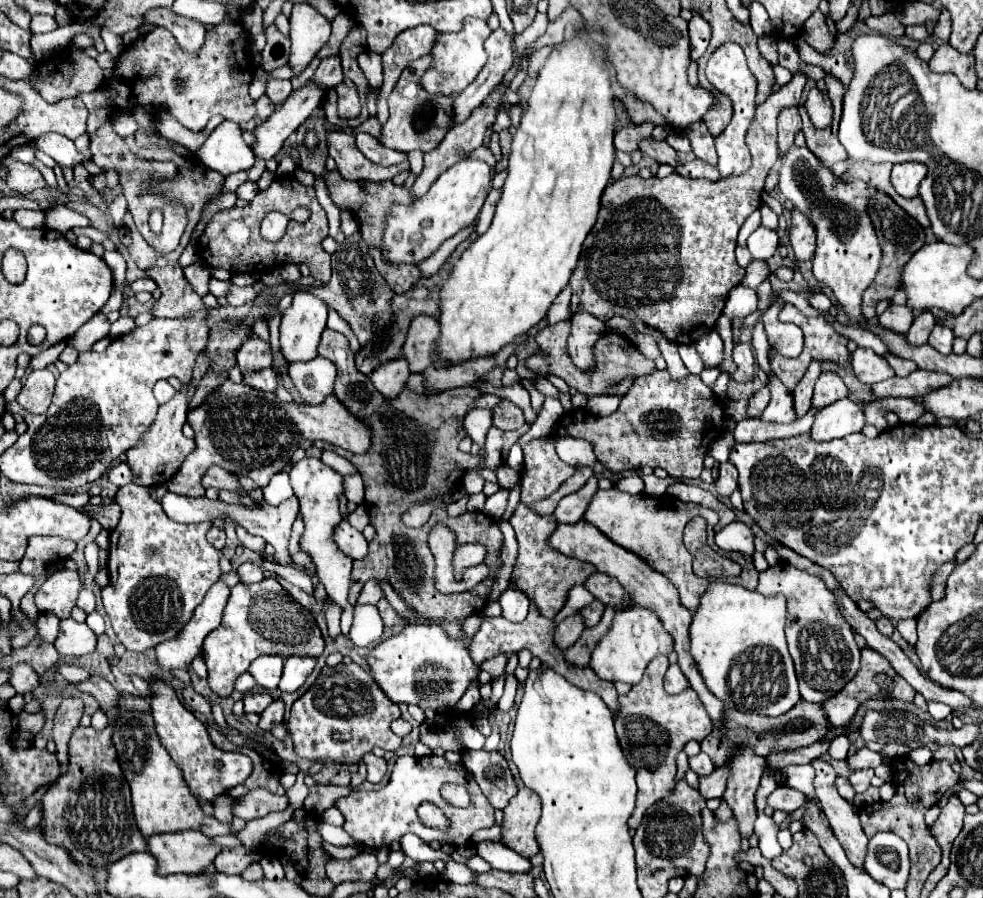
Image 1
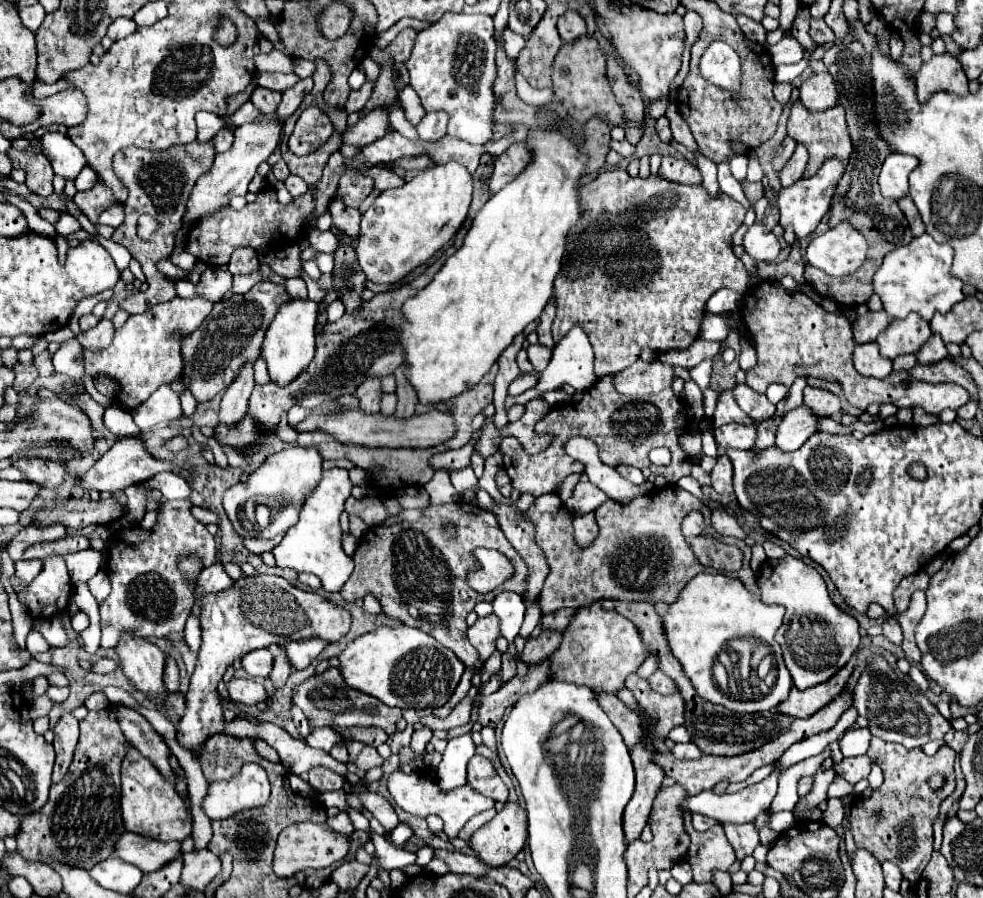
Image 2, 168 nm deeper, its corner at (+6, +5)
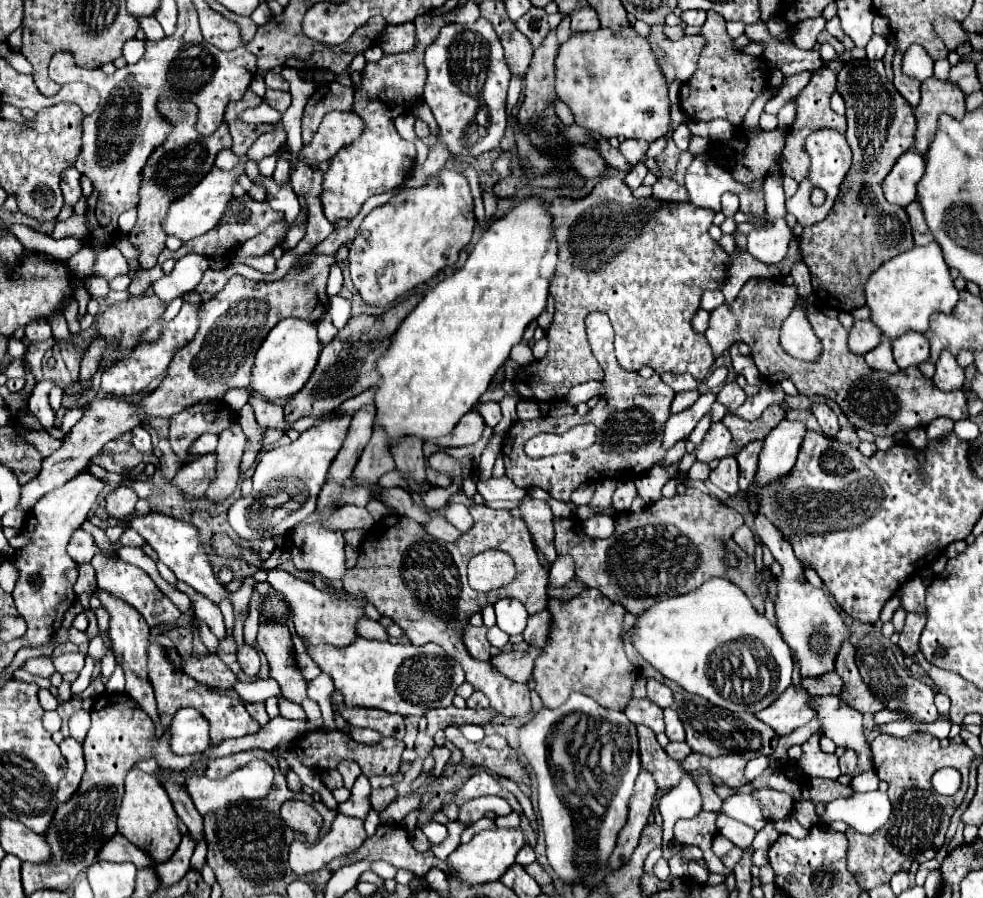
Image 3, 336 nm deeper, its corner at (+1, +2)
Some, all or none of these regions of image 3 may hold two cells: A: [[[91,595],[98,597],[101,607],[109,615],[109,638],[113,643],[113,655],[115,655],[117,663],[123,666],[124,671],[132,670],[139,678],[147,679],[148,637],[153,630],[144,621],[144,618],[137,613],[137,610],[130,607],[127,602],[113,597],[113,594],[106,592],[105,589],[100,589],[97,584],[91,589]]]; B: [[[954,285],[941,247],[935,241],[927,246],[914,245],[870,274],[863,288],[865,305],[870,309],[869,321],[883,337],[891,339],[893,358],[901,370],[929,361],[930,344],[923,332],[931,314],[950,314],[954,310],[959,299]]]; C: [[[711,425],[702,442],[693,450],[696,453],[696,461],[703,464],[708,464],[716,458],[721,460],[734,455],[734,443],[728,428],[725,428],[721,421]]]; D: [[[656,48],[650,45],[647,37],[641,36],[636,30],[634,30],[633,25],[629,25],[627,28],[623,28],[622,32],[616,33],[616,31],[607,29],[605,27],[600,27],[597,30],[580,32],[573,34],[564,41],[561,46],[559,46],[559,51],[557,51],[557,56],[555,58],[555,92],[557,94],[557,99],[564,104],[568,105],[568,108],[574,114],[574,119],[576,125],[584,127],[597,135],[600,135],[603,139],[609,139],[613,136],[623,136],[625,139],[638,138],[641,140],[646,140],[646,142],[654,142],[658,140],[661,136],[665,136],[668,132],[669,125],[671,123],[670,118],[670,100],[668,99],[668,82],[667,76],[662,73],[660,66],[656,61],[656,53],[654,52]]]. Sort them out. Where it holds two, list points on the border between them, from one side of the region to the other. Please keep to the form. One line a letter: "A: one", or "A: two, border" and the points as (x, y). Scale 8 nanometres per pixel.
A: one
B: two, border (922, 333), (920, 331), (908, 330), (899, 337), (891, 339)
C: one
D: one

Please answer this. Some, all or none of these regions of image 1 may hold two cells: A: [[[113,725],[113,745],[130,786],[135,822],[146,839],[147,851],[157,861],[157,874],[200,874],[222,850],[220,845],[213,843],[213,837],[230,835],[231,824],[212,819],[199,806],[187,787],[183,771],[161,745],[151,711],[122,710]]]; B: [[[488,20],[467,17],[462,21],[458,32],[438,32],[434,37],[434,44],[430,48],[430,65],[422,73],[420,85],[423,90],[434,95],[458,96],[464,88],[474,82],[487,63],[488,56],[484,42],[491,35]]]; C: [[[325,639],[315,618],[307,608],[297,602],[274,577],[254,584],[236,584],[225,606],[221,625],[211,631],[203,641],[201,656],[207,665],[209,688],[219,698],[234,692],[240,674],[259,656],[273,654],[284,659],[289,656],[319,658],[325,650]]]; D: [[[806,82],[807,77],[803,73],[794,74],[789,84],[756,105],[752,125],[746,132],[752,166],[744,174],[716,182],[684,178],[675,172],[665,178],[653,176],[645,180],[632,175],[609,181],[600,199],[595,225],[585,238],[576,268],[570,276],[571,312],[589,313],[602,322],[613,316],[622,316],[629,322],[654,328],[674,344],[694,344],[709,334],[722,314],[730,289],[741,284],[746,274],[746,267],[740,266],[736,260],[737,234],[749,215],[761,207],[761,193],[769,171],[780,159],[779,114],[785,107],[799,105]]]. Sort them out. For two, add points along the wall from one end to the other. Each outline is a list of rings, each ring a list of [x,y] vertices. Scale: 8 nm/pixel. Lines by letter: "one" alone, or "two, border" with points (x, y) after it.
A: two, border (146, 839), (155, 833), (172, 833), (184, 829), (196, 829), (211, 839)
B: one
C: one
D: one

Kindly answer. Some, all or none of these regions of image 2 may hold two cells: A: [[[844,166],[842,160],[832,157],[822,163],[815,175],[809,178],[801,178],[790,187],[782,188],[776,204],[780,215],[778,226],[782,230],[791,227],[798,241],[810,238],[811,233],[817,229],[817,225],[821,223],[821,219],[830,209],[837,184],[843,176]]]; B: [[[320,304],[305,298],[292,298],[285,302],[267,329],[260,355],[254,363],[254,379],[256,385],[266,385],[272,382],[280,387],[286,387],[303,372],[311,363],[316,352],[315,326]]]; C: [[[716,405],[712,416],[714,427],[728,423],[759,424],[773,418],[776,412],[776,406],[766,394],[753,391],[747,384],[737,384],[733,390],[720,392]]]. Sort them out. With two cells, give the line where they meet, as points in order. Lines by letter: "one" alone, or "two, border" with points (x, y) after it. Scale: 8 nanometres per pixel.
A: one
B: two, border (261, 353), (266, 362), (266, 370), (271, 382)
C: two, border (732, 390), (731, 395), (734, 401), (752, 421)

